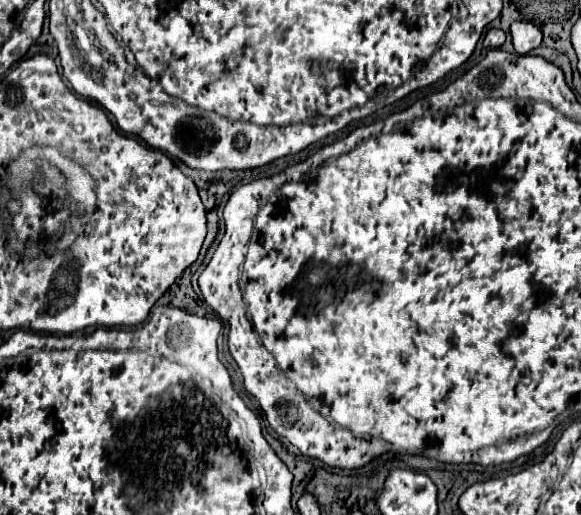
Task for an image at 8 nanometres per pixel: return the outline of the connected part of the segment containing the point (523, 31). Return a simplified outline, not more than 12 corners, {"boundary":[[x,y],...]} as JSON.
{"boundary":[[530,21],[512,23],[518,55],[540,47],[542,31]]}

